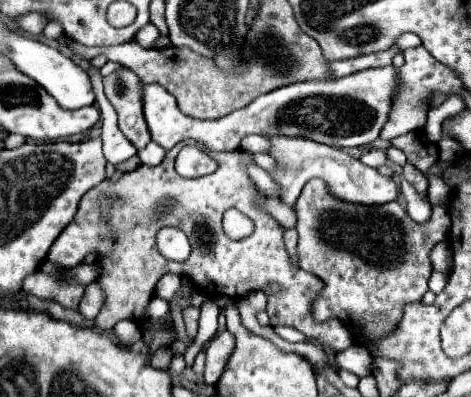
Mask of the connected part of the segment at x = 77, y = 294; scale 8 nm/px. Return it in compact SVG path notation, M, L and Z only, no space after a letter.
M37 270L24 279L22 290L28 295L53 300L53 302L61 304L63 308L77 310L79 302L83 298L85 286L75 282L69 274L51 276L43 270Z

